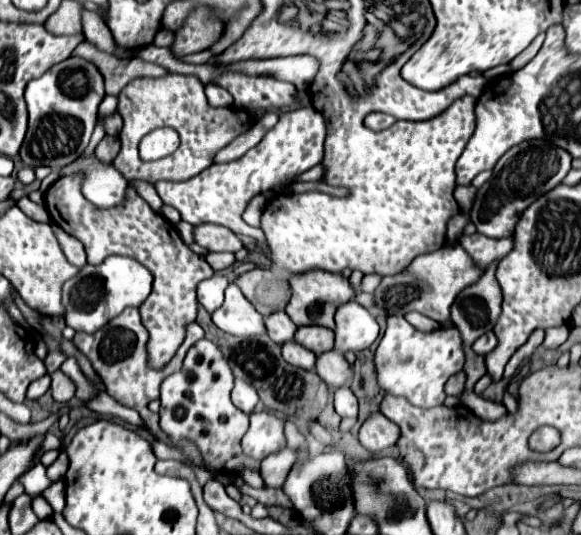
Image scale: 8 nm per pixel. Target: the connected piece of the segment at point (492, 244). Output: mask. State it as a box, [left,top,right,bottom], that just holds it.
[457,233,513,269]

